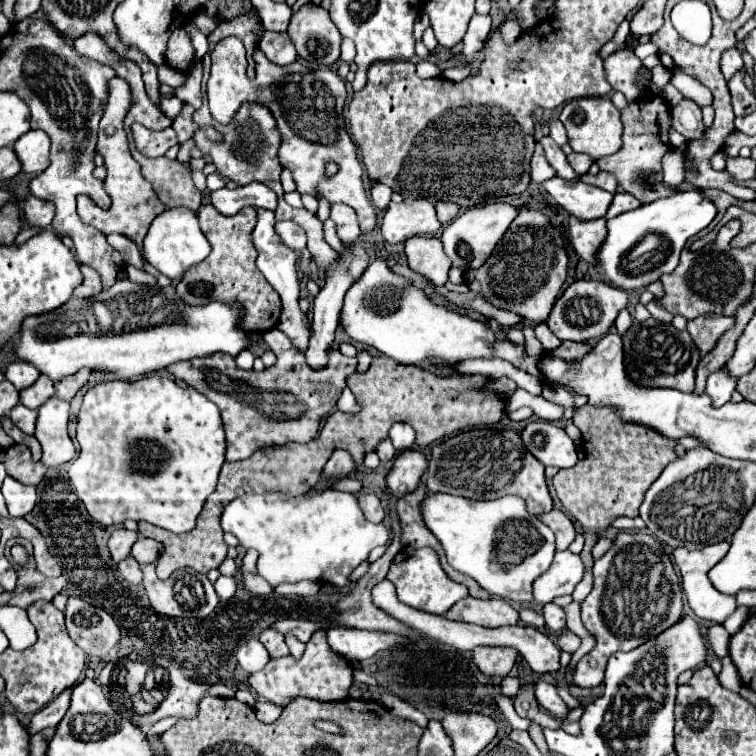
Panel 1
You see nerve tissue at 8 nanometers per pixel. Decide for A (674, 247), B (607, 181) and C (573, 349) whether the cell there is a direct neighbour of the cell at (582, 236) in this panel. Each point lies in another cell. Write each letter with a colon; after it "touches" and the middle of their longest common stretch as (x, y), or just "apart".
A: touches (602, 243)
B: apart
C: apart

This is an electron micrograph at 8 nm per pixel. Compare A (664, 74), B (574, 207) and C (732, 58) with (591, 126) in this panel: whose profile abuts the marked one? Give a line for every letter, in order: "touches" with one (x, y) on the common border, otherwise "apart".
A: apart
B: apart
C: apart

